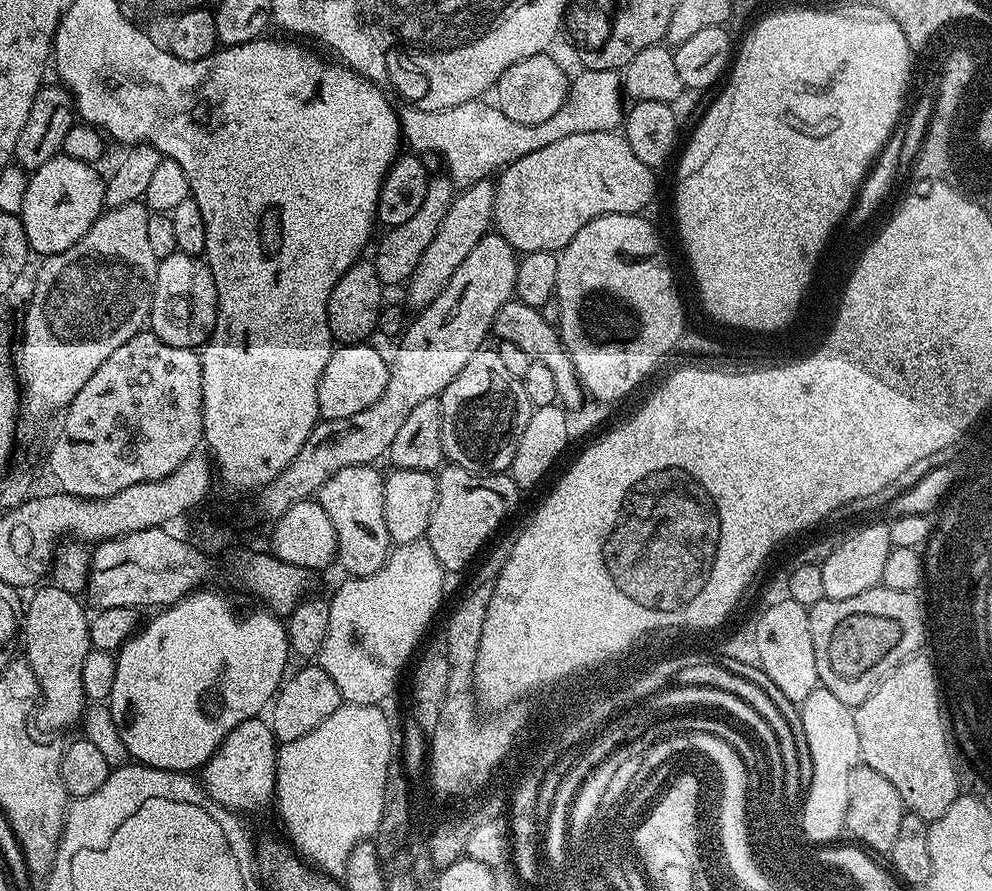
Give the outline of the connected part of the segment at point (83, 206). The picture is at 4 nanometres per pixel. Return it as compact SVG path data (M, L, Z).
M66 155L50 158L43 166L31 169L26 199L22 202L22 210L18 213L22 226L26 230L29 249L37 252L37 257L62 254L62 250L70 250L100 213L105 211L104 202L105 177L96 173L97 169L86 162L78 162L78 158Z

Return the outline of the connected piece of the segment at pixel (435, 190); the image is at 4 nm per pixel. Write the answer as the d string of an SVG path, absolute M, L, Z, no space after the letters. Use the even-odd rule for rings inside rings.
M433 175L428 181L426 198L422 198L422 206L418 206L417 212L407 222L402 222L402 226L394 226L385 231L385 236L376 248L376 257L371 257L370 260L376 268L381 285L403 285L412 277L422 254L426 254L426 246L430 246L434 234L438 234L438 226L442 218L446 218L446 210L450 210L456 193L457 189L447 175Z

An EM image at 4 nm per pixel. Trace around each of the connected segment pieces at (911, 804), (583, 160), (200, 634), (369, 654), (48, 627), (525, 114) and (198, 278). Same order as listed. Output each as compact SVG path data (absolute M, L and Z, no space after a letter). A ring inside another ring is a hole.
M917 654L914 656L908 657L907 660L904 660L899 664L899 666L889 674L885 676L883 680L880 681L880 685L874 689L873 692L864 699L861 704L855 705L854 711L856 714L856 725L858 726L858 746L860 747L860 759L865 765L874 770L878 770L878 774L882 774L882 778L886 778L886 782L892 783L894 790L898 790L898 794L902 798L905 809L914 814L918 814L923 820L929 822L934 820L940 820L946 814L946 810L950 810L950 806L955 802L958 795L956 790L955 782L955 768L957 761L952 760L952 752L948 749L948 738L950 742L950 732L946 727L944 729L944 722L946 726L946 716L940 713L940 694L942 698L942 684L938 679L938 668L935 663L931 660L928 661L924 654Z
M619 131L591 132L590 134L569 134L559 142L550 142L550 146L542 146L542 150L534 150L512 164L507 165L495 177L496 193L492 219L495 231L517 253L550 252L559 254L594 218L606 214L643 213L644 207L656 196L657 173L646 166L630 150L628 141Z
M197 590L191 592L186 598L182 598L176 604L169 604L157 611L152 621L145 623L137 631L136 635L125 642L120 651L115 653L116 673L114 674L114 690L107 698L107 706L114 714L114 726L118 726L118 734L122 734L122 742L126 746L129 757L135 763L144 765L145 768L157 768L167 772L183 772L192 774L203 769L204 763L218 750L218 746L234 730L234 726L242 726L242 722L257 719L260 712L271 705L275 695L280 691L280 685L286 679L289 671L290 649L288 647L288 630L285 621L281 617L267 611L252 612L249 616L236 616L232 604L220 592L204 592Z
M421 538L409 544L397 544L391 549L383 566L372 576L354 576L328 600L329 625L326 638L320 647L318 663L330 674L334 686L338 686L341 701L352 706L380 706L393 695L396 679L404 663L412 656L416 643L424 636L432 615L440 608L444 596L444 567L434 558L427 539Z
M40 586L32 594L33 596L26 600L26 607L22 612L22 652L24 648L23 655L27 659L30 670L34 670L34 678L38 678L40 720L48 728L68 728L71 724L79 725L86 707L82 686L82 662L86 662L86 654L92 648L88 633L89 613L84 613L85 605L83 603L80 605L81 601L77 597L61 588Z
M548 52L531 55L507 67L499 76L494 89L494 103L510 121L540 125L561 109L570 91L570 78L551 56Z
M179 250L167 256L165 260L159 261L156 266L156 281L152 291L151 332L170 346L196 350L207 344L214 325L216 325L216 287L207 263L201 257L187 256L185 252Z

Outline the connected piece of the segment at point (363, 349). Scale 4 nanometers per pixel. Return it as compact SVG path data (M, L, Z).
M371 343L342 344L333 347L330 362L326 362L326 370L322 370L322 378L318 378L318 410L320 420L333 420L334 418L350 418L350 414L358 414L366 410L373 402L382 398L382 390L386 390L388 381L389 361L376 348L371 348Z

